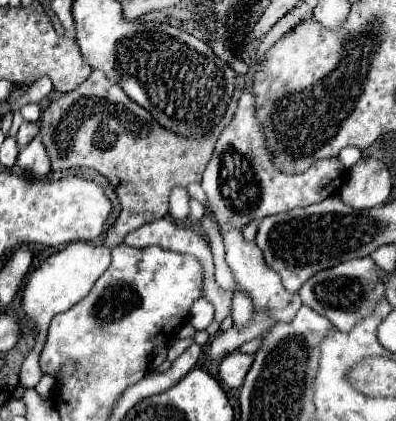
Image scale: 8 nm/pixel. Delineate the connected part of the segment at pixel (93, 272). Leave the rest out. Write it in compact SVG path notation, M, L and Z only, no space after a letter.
M72 242L64 250L52 254L42 266L38 266L34 272L28 274L26 284L22 288L22 312L34 324L36 344L30 350L30 354L26 356L26 360L22 364L22 370L20 370L20 384L22 386L34 388L42 378L38 358L40 358L42 346L46 342L46 332L48 332L50 320L58 312L66 312L74 304L78 304L90 292L90 288L94 286L98 276L106 270L110 260L112 260L110 250L106 246L92 246L88 242Z

